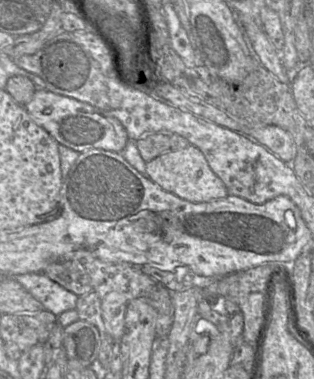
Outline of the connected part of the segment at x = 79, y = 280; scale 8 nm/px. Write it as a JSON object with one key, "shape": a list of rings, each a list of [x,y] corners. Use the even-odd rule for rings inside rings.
{"shape":[[[79,260],[52,262],[43,270],[42,274],[78,297],[92,291],[88,273],[83,262]]]}

